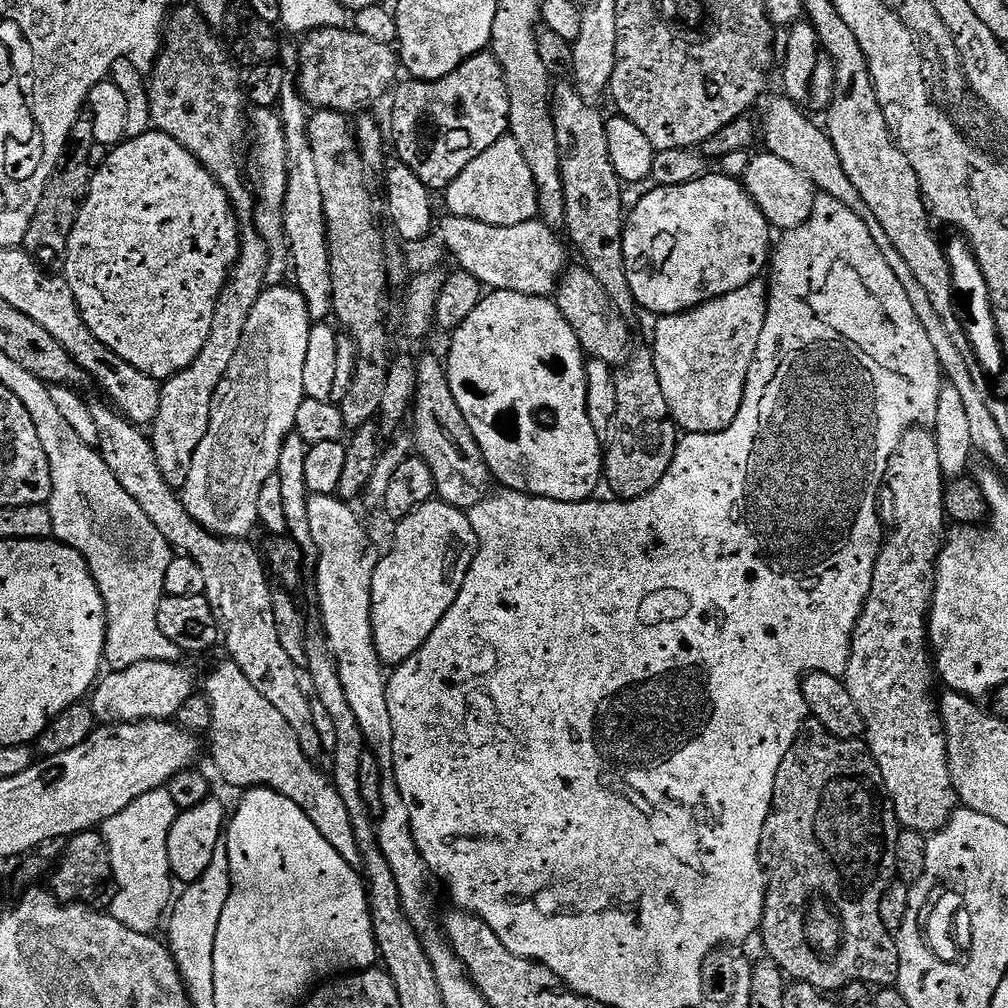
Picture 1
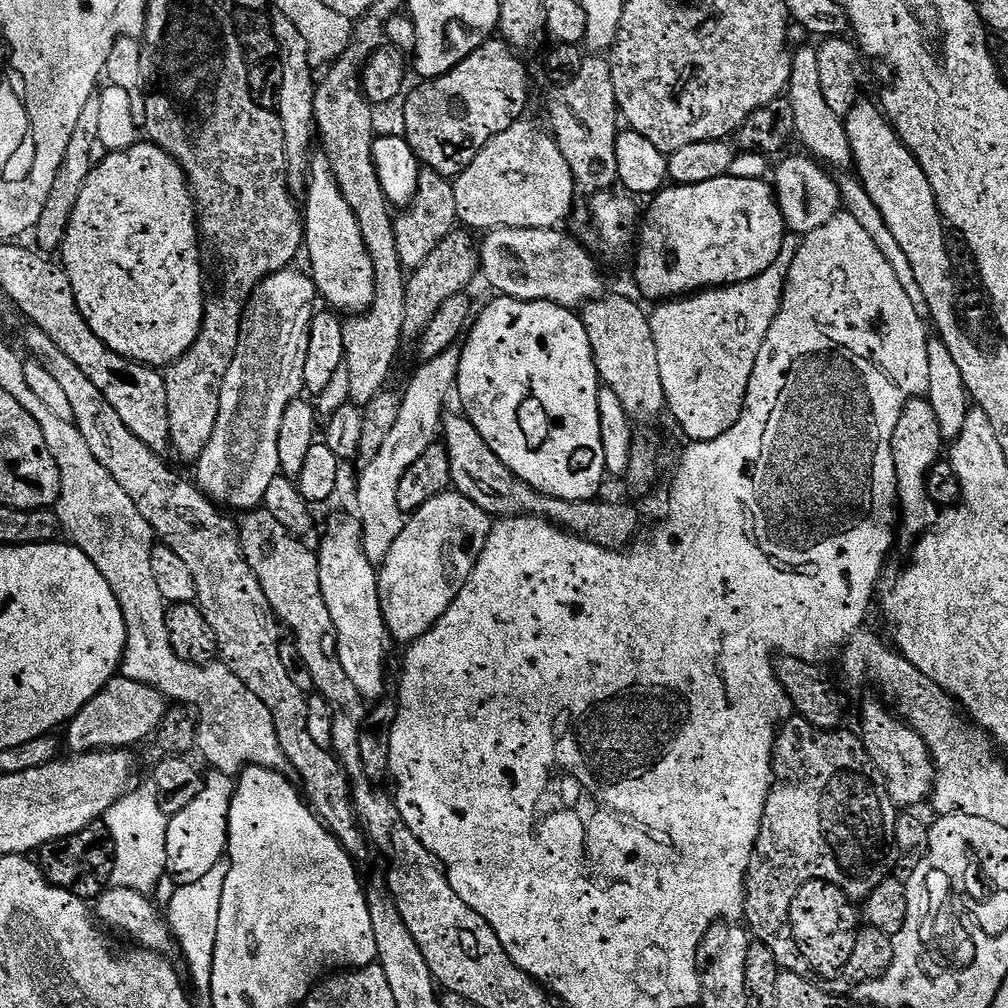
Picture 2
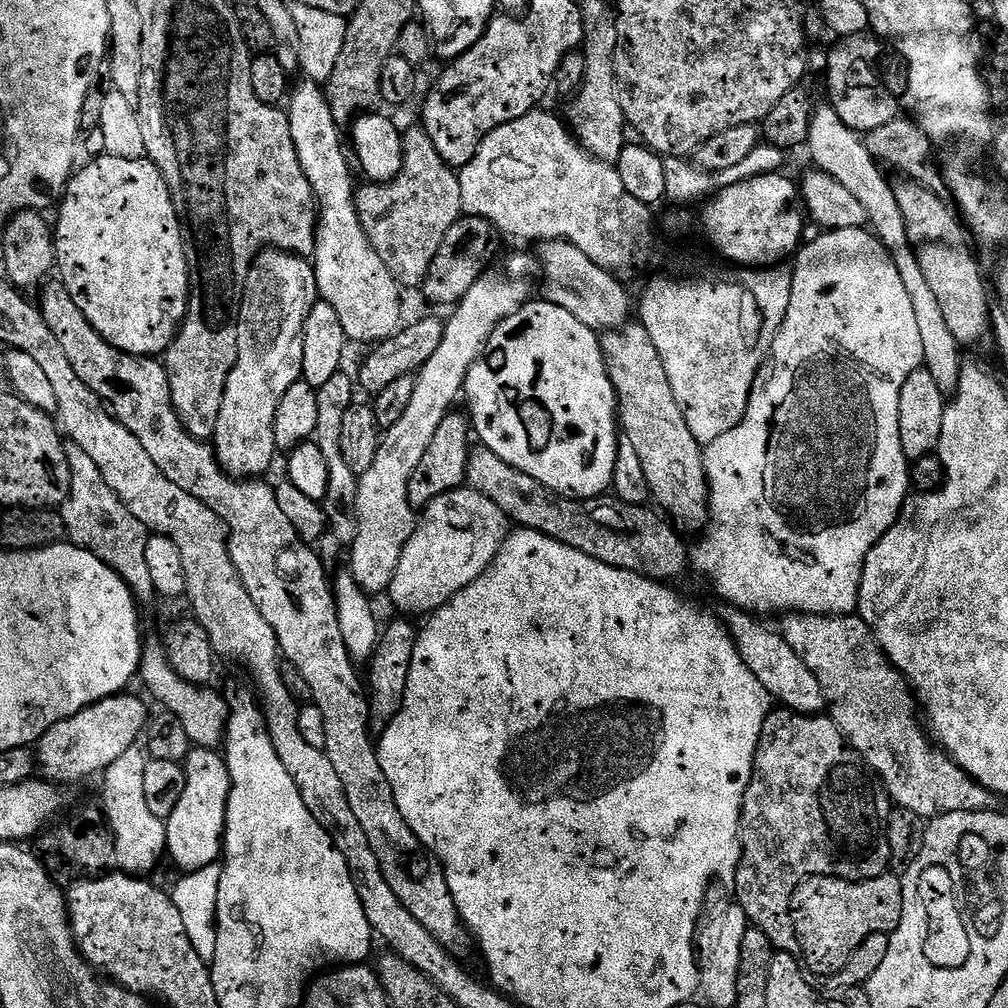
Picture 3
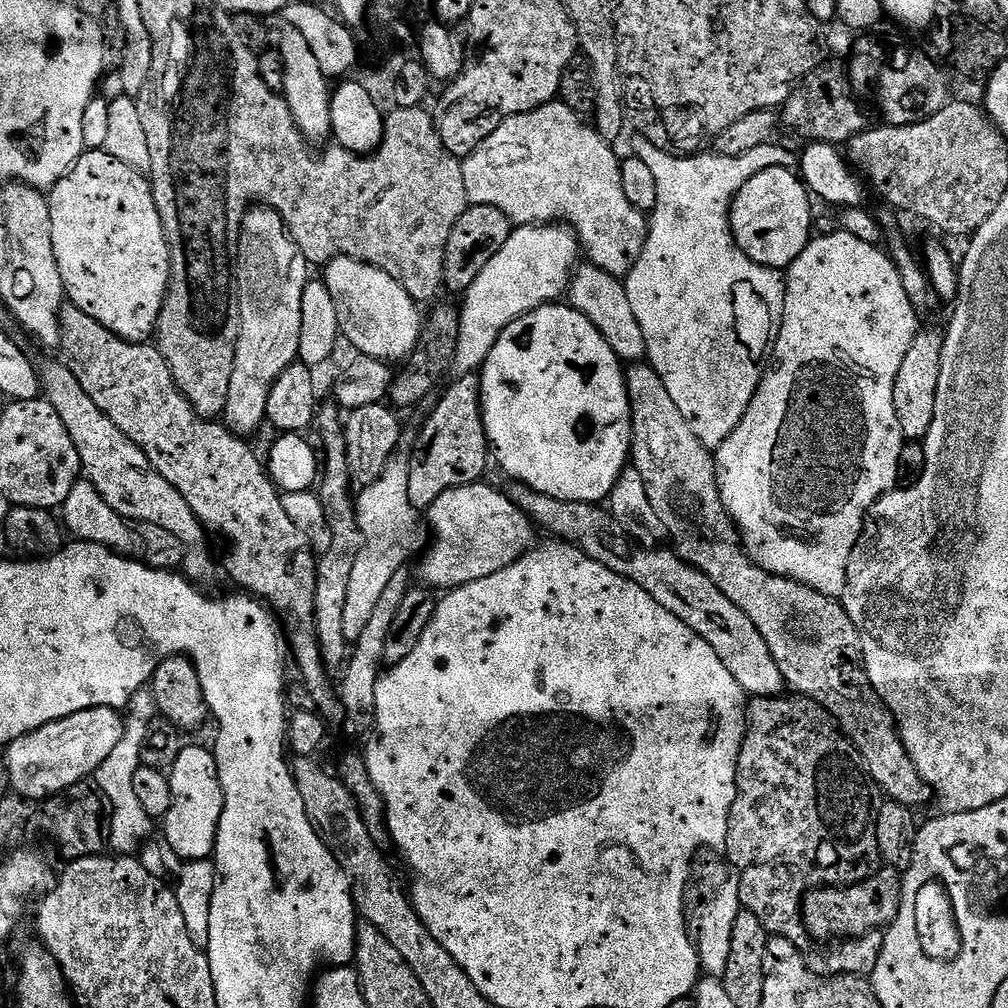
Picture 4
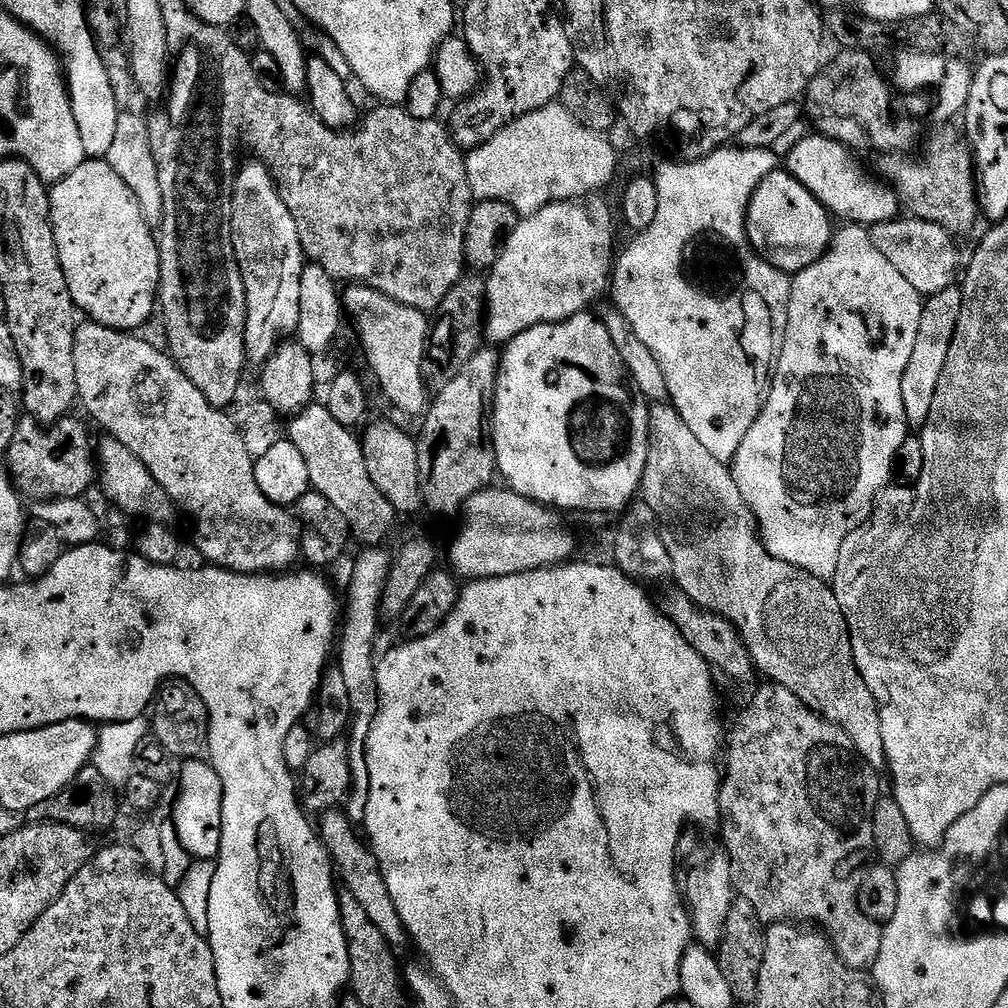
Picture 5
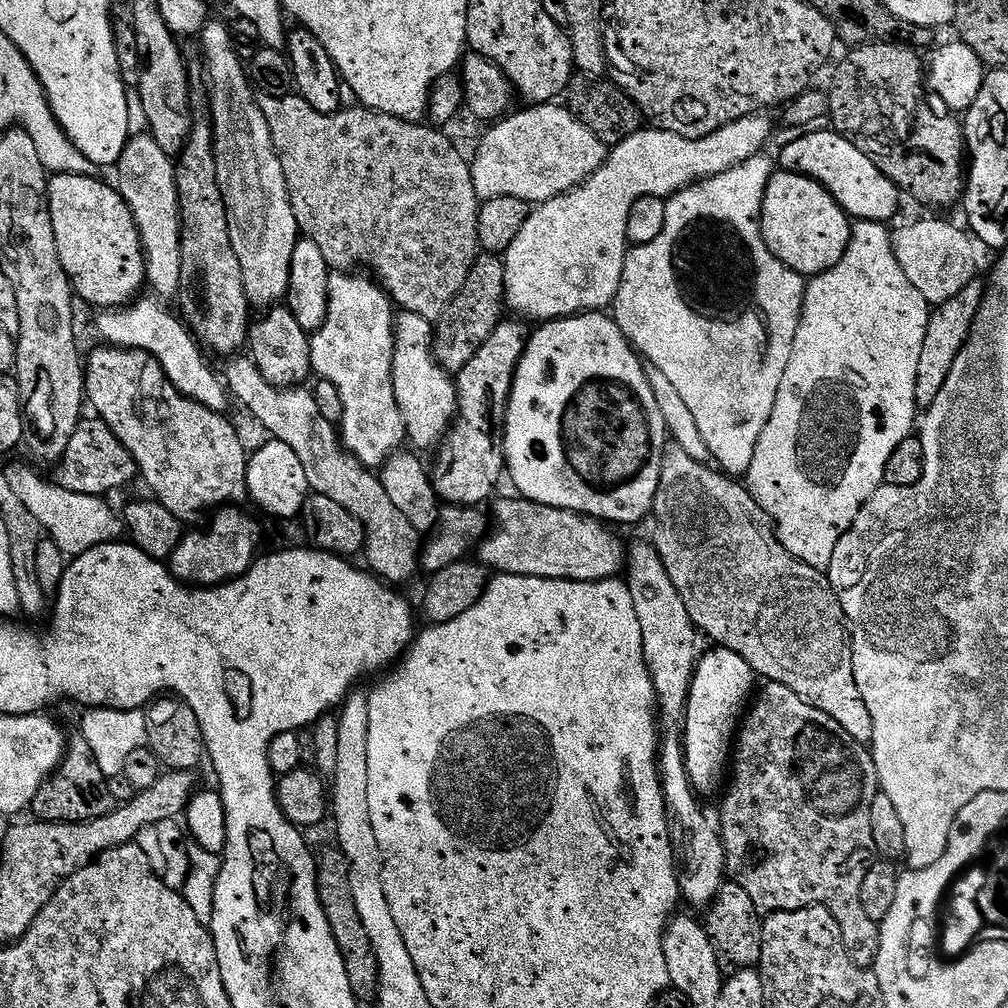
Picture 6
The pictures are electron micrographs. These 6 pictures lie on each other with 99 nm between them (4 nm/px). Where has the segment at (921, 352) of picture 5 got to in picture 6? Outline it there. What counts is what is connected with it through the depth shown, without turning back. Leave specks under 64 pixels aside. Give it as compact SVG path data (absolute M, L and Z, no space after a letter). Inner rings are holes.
M983 283L967 284L954 298L939 305L929 315L926 326L926 342L922 342L922 358L918 358L918 376L916 378L916 406L917 409L927 410L938 398L938 390L942 390L942 382L946 382L946 374L950 374L950 366L954 358L960 353L976 311L980 308L986 288Z

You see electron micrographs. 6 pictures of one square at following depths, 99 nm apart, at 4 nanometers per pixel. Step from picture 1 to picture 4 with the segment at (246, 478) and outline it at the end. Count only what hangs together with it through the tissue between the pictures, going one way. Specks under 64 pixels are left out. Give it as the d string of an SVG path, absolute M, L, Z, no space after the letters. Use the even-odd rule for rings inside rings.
M249 208L240 222L240 240L234 253L234 279L240 297L240 337L236 343L236 369L230 380L230 398L222 417L223 423L236 436L252 438L260 427L265 427L270 390L277 378L297 363L302 334L302 294L310 279L308 271L310 265L289 236L281 216L272 208Z

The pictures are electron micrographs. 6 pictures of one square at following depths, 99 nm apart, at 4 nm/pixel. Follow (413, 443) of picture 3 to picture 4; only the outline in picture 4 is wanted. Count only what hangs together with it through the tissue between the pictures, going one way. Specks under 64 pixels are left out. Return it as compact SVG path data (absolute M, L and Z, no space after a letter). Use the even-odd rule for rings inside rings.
M550 224L547 226L520 226L512 233L512 237L486 262L486 270L474 278L474 282L463 293L464 304L459 305L460 309L460 333L456 336L456 358L454 368L460 374L472 374L483 369L484 363L488 360L490 350L498 338L508 326L518 318L522 318L527 312L533 312L536 308L543 308L545 304L555 304L561 299L560 296L569 291L577 271L576 259L582 256L582 245L576 239L575 232L567 226ZM393 459L384 474L373 484L367 485L361 491L364 493L359 493L356 499L358 526L364 535L364 545L358 554L358 562L354 562L354 571L350 574L346 614L342 617L342 630L349 642L359 639L362 630L370 622L390 578L394 578L394 574L398 574L398 570L409 563L407 560L415 561L425 551L430 540L430 528L421 509L410 502L409 461L400 459Z

